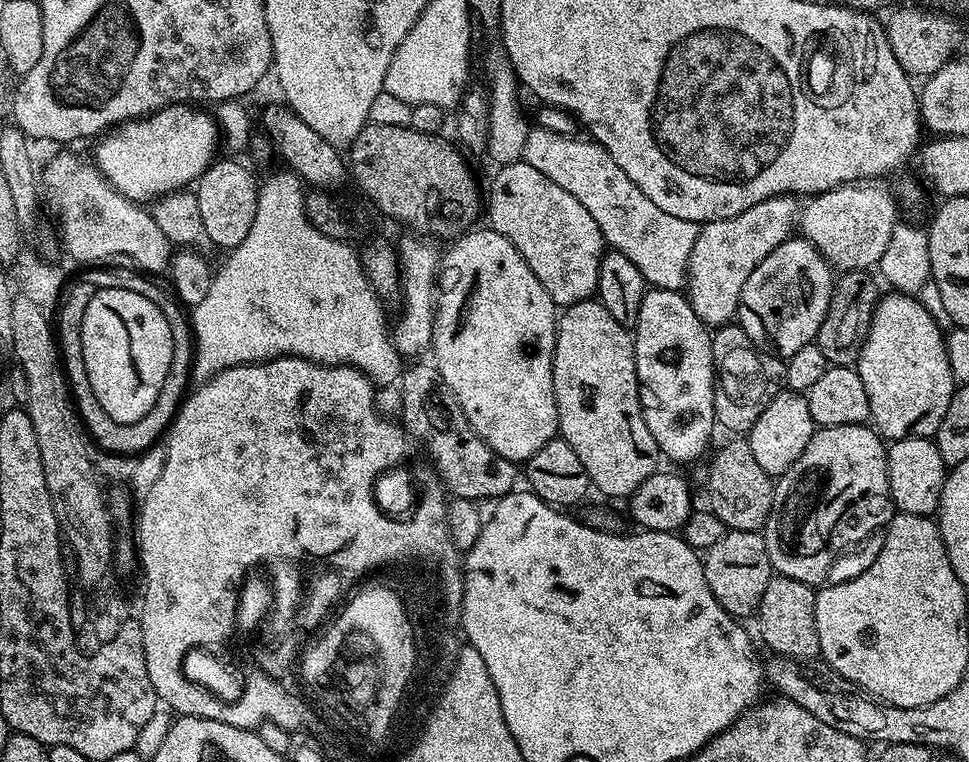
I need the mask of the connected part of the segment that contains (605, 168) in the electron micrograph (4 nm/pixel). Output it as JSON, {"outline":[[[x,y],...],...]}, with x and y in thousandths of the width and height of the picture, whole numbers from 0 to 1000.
{"outline":[[[556,165],[548,167],[538,209],[596,261],[617,293],[624,319],[633,329],[645,333],[664,360],[666,371],[672,377],[703,382],[721,295],[680,274],[651,239],[623,193],[615,185],[599,182],[596,178],[574,176]]]}

